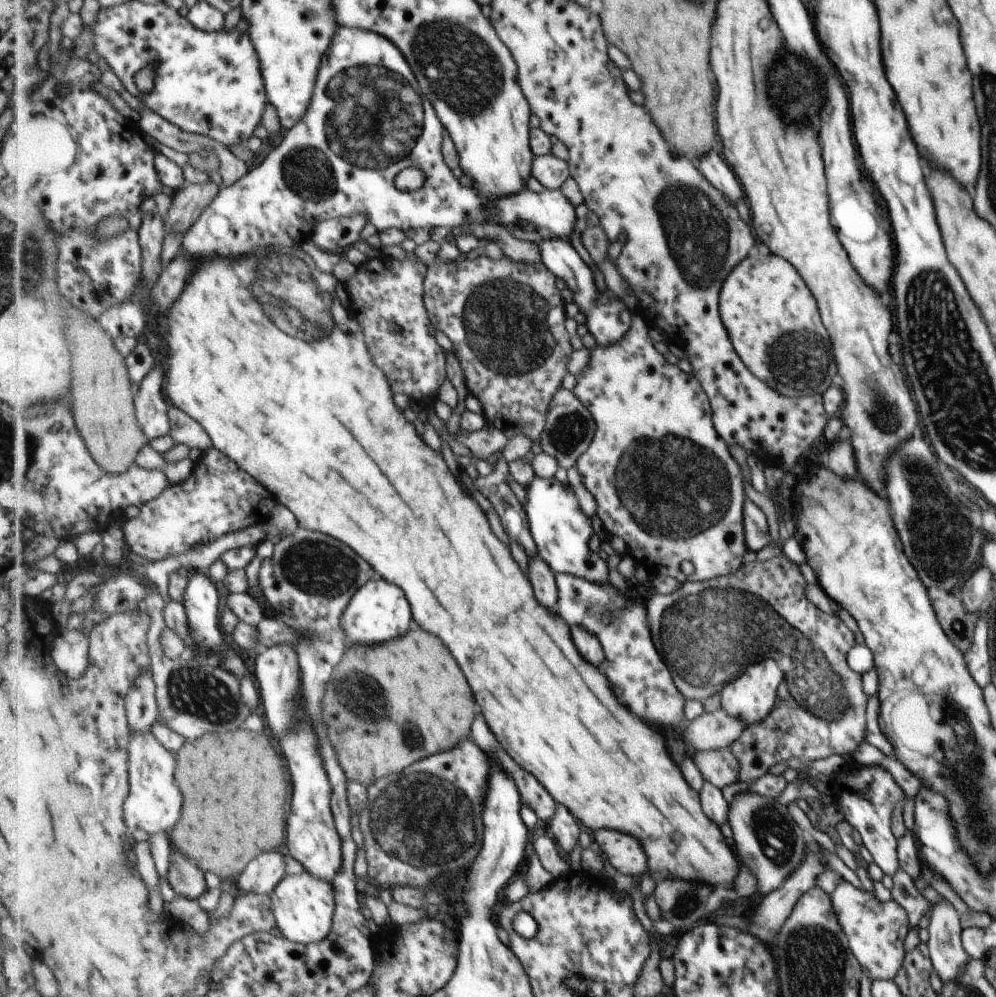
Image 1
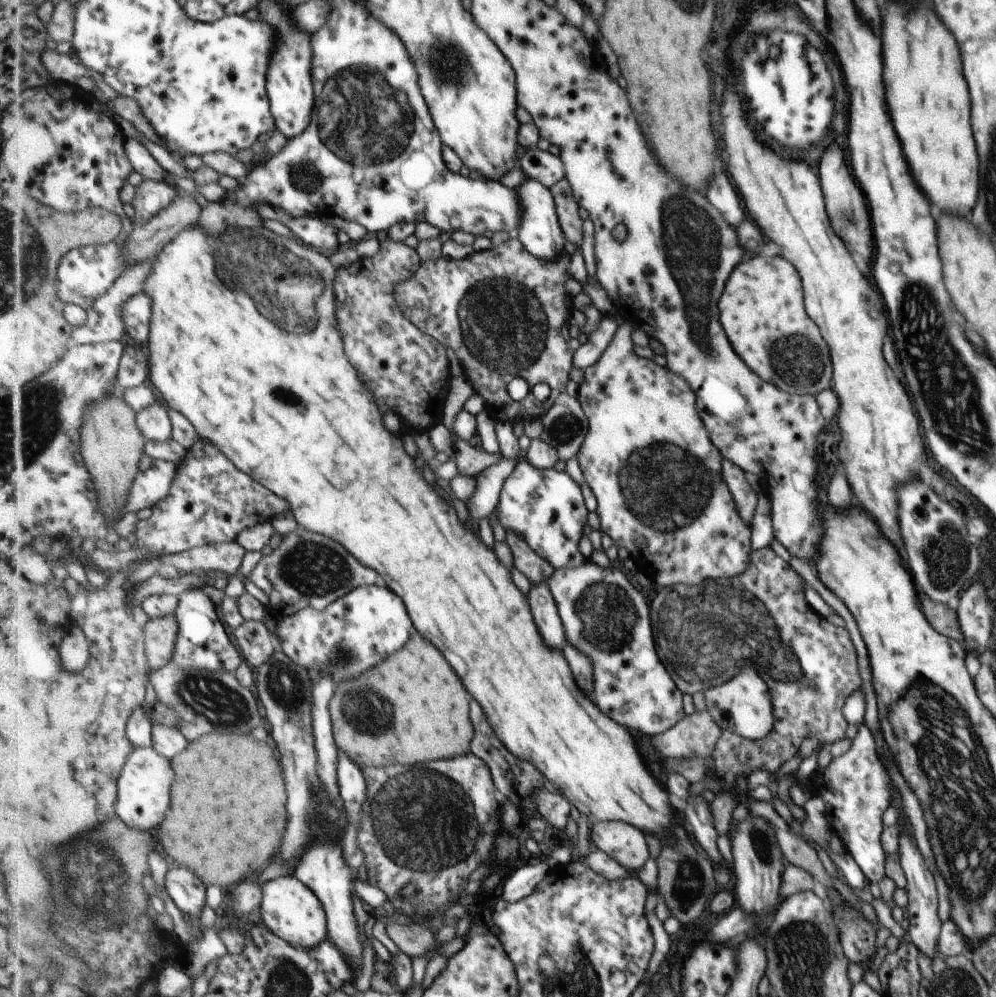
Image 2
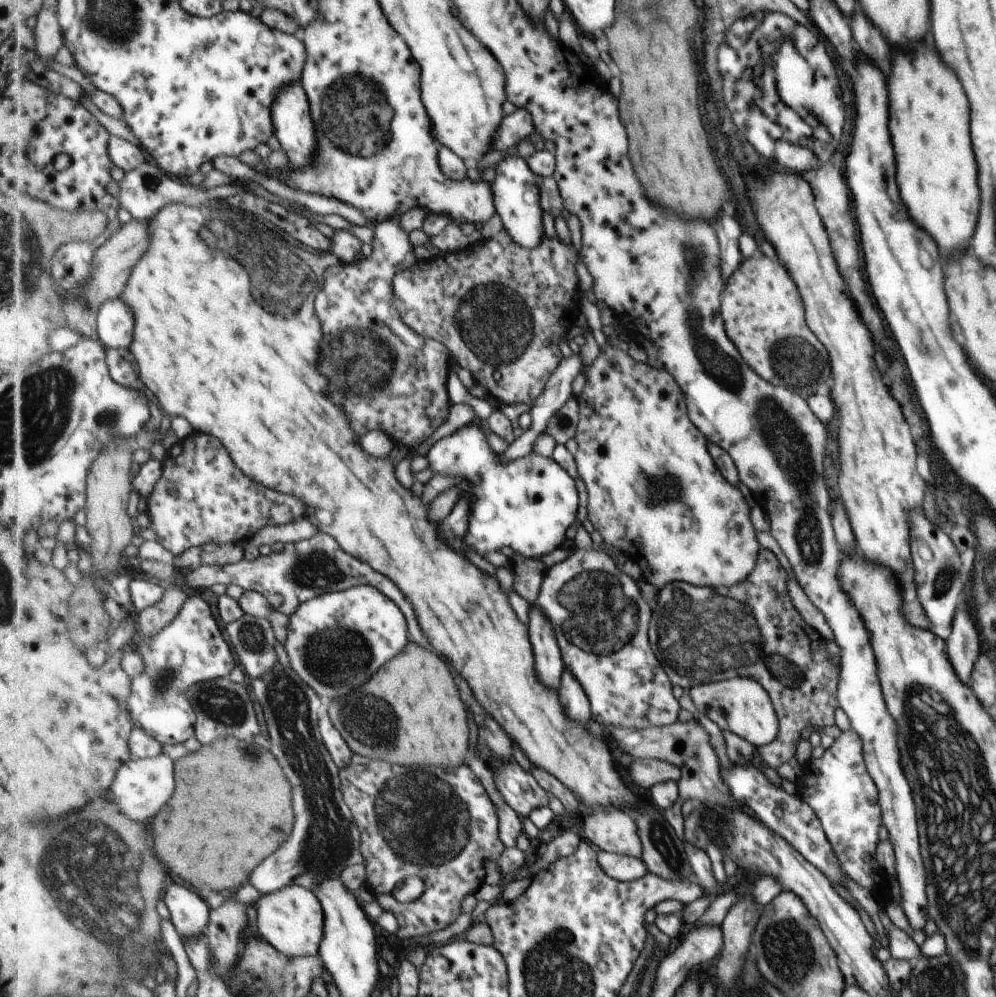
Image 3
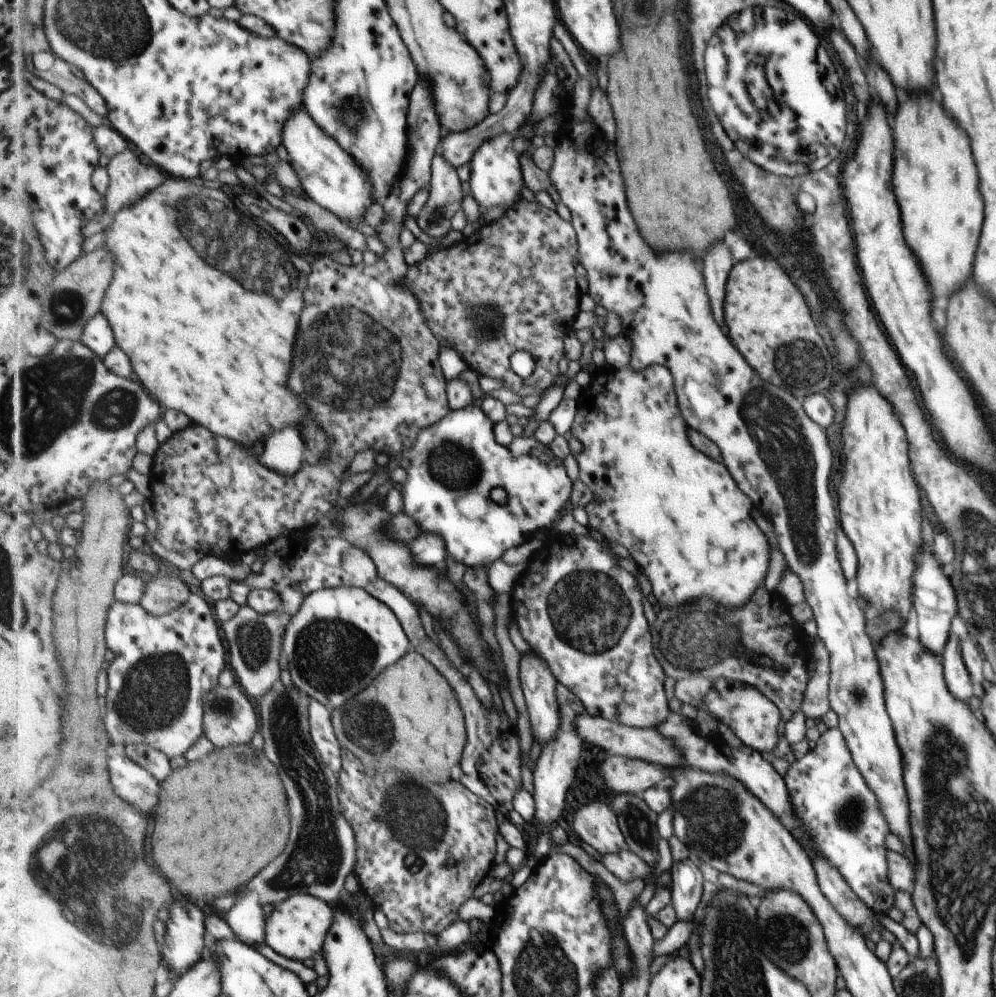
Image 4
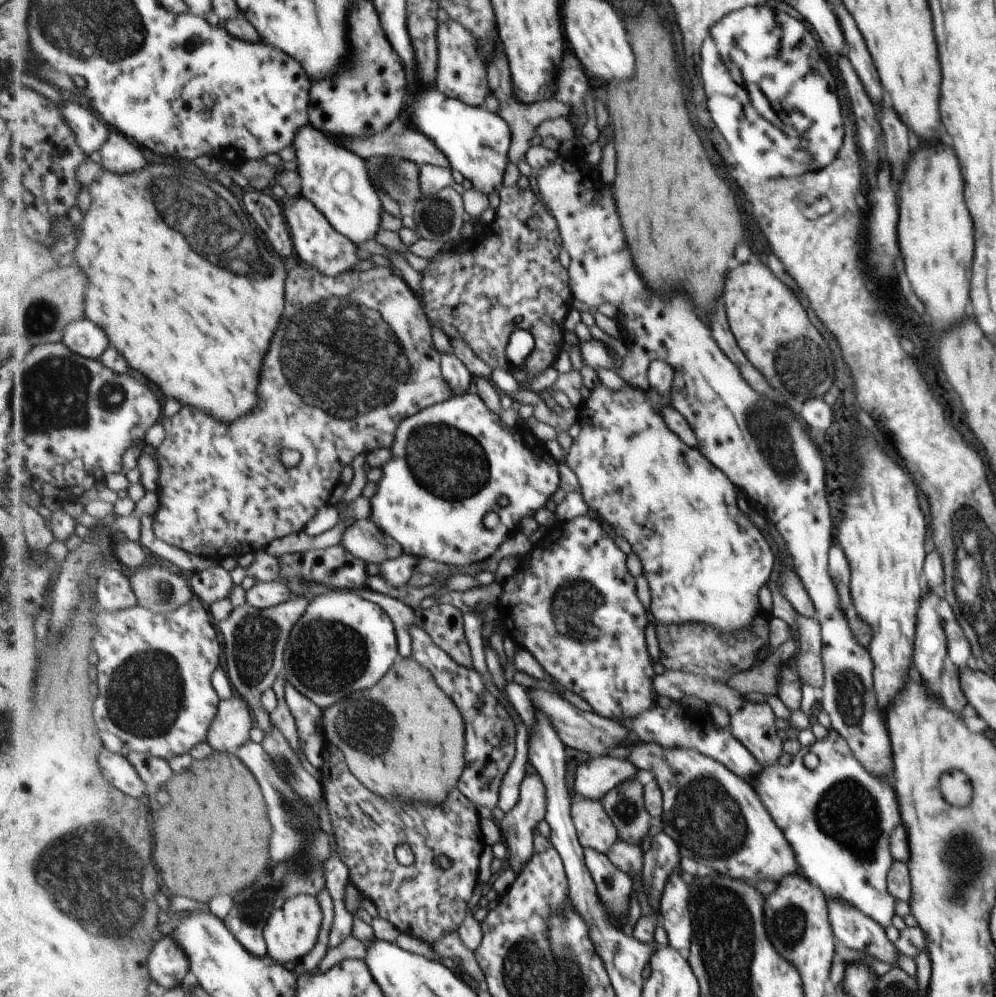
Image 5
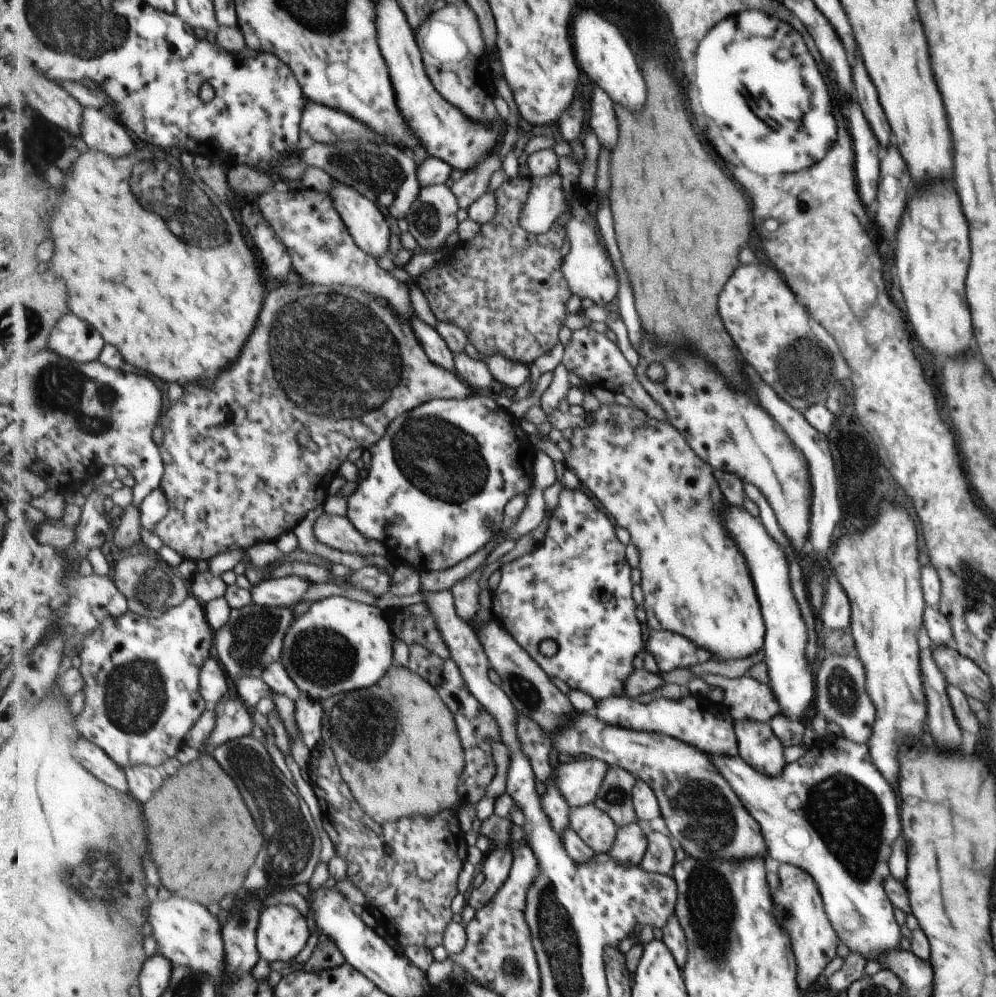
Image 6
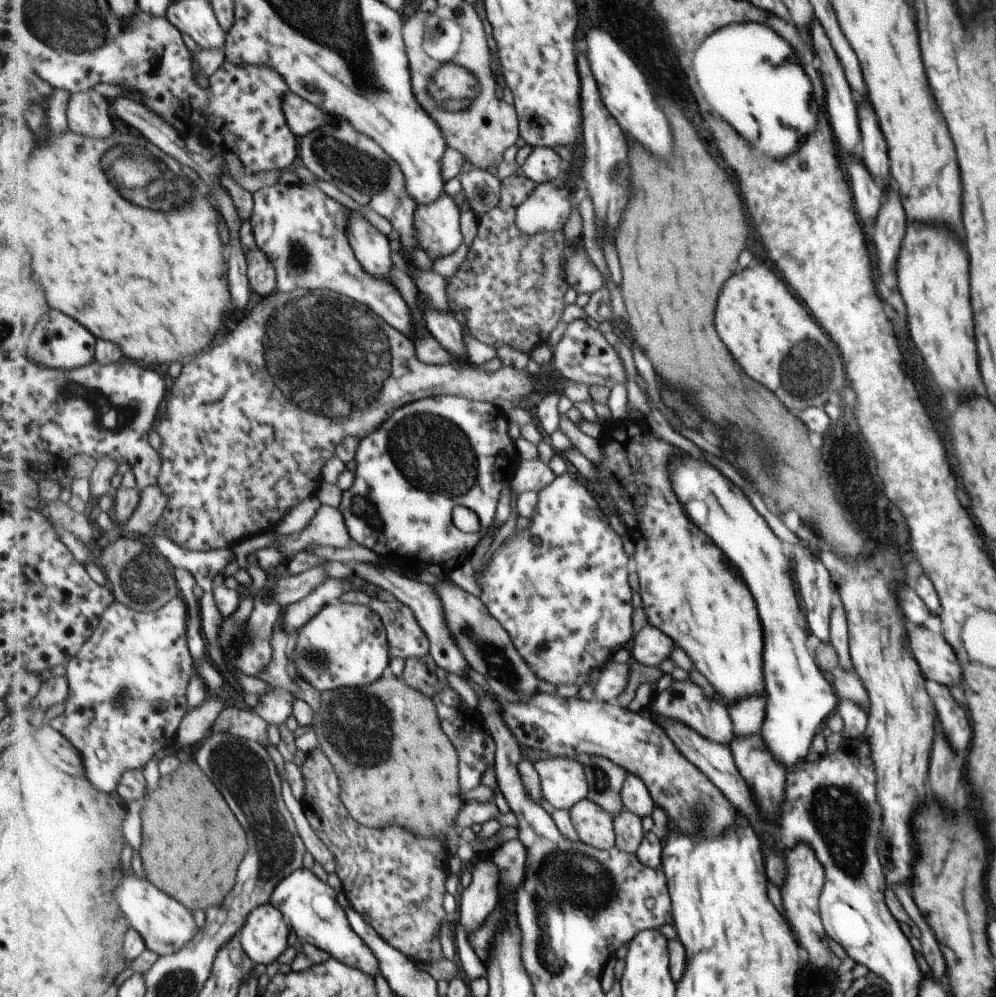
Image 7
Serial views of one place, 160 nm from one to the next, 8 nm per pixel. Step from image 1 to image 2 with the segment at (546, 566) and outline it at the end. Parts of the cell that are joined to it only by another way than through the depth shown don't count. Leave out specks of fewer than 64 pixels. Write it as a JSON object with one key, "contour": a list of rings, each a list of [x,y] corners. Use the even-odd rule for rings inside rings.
{"contour":[[[547,583],[535,585],[529,594],[529,600],[537,626],[541,628],[541,634],[545,636],[547,644],[551,648],[565,648],[567,634],[550,586]]]}

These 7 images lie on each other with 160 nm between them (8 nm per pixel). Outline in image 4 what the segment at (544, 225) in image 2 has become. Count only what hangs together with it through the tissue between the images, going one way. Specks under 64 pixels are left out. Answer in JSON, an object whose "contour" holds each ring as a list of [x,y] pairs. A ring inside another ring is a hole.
{"contour":[[[505,133],[486,141],[469,162],[471,178],[469,180],[472,196],[481,209],[501,206],[505,209],[515,206],[521,199],[521,190],[526,186],[521,168],[520,154],[513,148],[514,135]]]}

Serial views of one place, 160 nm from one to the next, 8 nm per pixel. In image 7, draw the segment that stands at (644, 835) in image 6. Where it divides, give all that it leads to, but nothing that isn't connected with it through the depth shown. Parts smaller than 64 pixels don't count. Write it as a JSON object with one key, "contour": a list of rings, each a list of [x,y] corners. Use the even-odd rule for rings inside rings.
{"contour":[[[624,809],[615,816],[616,847],[637,855],[637,850],[645,838],[643,820],[635,812]]]}

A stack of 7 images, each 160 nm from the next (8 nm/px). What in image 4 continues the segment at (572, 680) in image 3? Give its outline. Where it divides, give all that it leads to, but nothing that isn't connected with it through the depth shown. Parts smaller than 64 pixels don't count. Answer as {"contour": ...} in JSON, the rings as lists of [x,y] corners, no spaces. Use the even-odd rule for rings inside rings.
{"contour":[[[563,683],[557,686],[557,696],[559,696],[559,706],[561,706],[561,730],[557,732],[557,738],[553,740],[553,744],[543,748],[543,754],[535,763],[533,772],[534,797],[536,800],[538,824],[545,824],[551,827],[559,823],[559,817],[565,810],[567,804],[567,792],[571,788],[571,784],[575,782],[575,774],[579,768],[579,760],[583,754],[583,738],[577,734],[577,716],[585,714],[585,705],[581,702],[570,688]]]}

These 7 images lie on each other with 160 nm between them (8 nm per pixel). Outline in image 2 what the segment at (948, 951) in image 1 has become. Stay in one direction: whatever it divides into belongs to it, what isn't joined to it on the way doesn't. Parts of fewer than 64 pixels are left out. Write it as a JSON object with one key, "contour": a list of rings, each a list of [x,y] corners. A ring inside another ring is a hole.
{"contour":[[[899,832],[899,864],[907,881],[904,888],[907,891],[908,902],[905,910],[902,912],[906,919],[907,940],[910,940],[917,947],[918,952],[925,954],[931,960],[939,955],[937,952],[937,938],[939,936],[939,926],[942,923],[937,918],[937,892],[935,892],[935,882],[931,878],[931,872],[927,870],[927,864],[919,856],[913,840],[909,836],[905,836],[903,832]]]}

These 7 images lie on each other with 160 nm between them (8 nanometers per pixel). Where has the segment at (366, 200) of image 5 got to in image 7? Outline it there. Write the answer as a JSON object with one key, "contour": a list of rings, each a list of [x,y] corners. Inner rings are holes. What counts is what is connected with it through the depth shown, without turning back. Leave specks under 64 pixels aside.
{"contour":[[[351,210],[352,219],[349,220],[348,236],[353,251],[364,265],[365,272],[375,278],[392,280],[393,260],[391,260],[391,244],[384,233],[379,232],[359,210]]]}

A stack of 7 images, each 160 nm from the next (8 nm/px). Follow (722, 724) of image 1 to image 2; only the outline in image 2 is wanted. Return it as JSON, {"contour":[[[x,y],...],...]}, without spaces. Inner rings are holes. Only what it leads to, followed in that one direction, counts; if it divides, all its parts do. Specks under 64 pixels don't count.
{"contour":[[[705,710],[685,715],[665,734],[655,736],[653,744],[669,758],[709,758],[723,729]]]}

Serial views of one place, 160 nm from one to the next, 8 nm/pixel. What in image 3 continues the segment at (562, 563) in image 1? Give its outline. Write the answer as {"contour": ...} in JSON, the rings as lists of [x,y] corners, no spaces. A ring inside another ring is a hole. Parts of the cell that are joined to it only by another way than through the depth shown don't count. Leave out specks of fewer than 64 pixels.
{"contour":[[[473,422],[441,438],[429,449],[431,468],[441,472],[441,476],[461,480],[461,498],[471,500],[473,514],[467,544],[475,546],[479,554],[511,548],[527,558],[539,558],[559,548],[568,548],[567,530],[579,512],[579,490],[571,474],[553,458],[536,451],[517,460],[505,460],[491,449],[487,431],[484,422]]]}

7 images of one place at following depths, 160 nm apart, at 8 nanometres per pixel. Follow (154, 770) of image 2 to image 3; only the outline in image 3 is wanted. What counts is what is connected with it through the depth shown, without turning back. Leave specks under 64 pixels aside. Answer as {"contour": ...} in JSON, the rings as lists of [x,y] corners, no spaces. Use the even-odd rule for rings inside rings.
{"contour":[[[164,751],[155,758],[132,759],[121,766],[113,780],[110,794],[120,812],[137,823],[153,820],[175,792],[173,758]]]}

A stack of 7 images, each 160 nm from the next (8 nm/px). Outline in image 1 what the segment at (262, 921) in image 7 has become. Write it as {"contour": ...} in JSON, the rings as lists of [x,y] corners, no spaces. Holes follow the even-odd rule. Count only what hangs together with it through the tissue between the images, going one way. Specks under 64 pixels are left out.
{"contour":[[[305,870],[296,875],[285,876],[271,898],[277,927],[290,941],[310,945],[321,942],[332,931],[336,914],[334,883]]]}

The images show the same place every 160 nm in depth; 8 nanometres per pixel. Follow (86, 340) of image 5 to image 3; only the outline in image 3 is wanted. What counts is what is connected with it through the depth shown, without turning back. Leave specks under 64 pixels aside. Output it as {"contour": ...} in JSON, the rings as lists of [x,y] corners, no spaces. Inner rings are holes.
{"contour":[[[121,298],[103,304],[97,318],[97,334],[107,352],[111,348],[130,349],[135,334],[133,310]]]}

